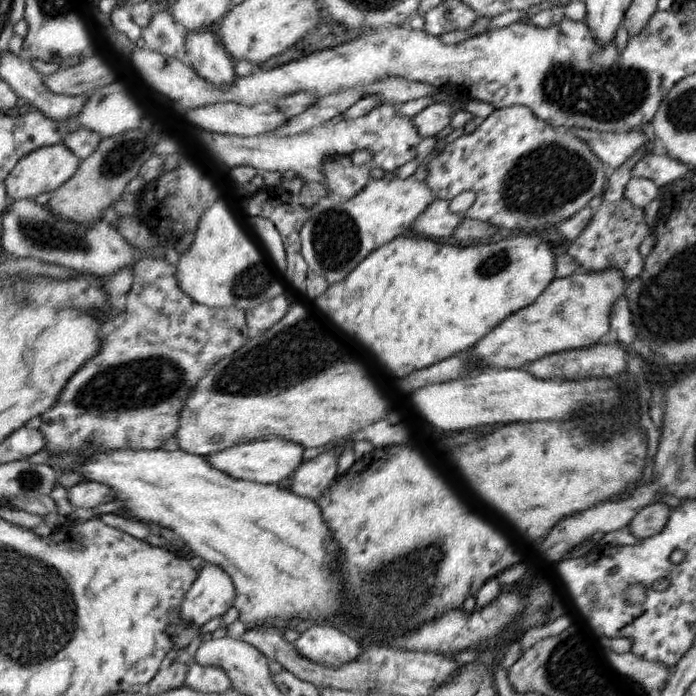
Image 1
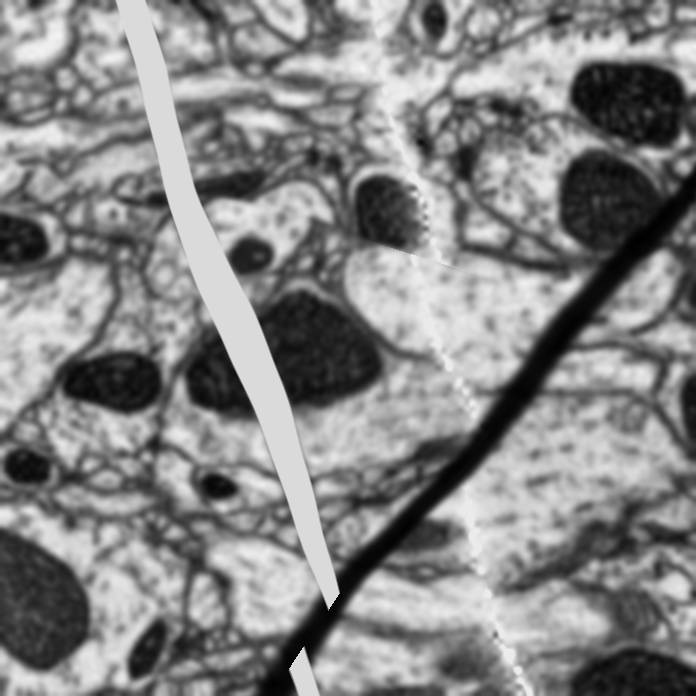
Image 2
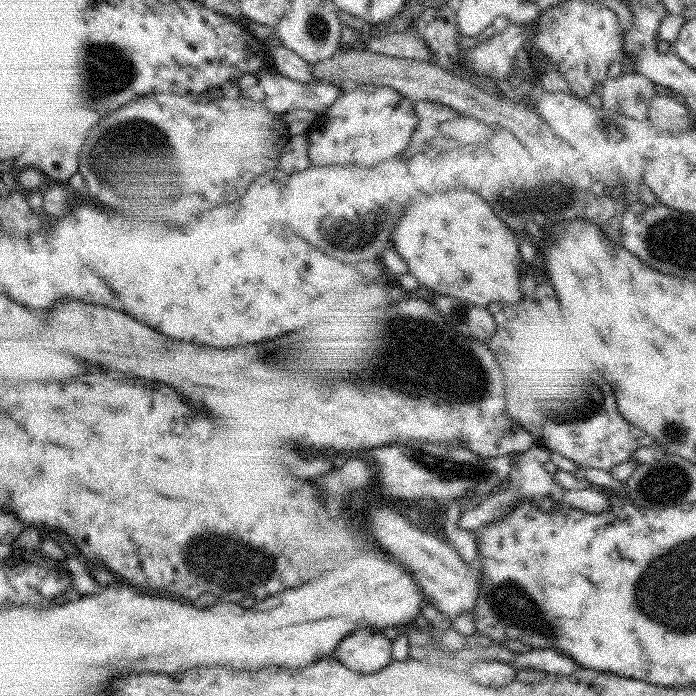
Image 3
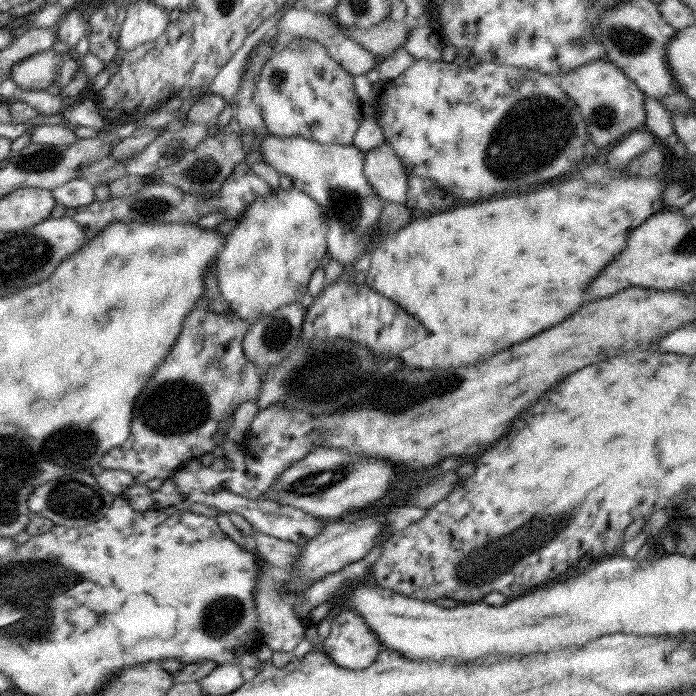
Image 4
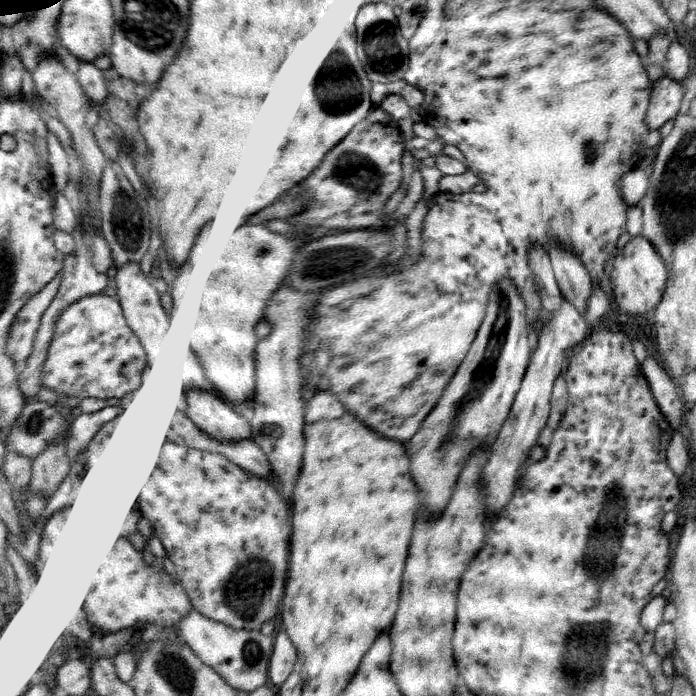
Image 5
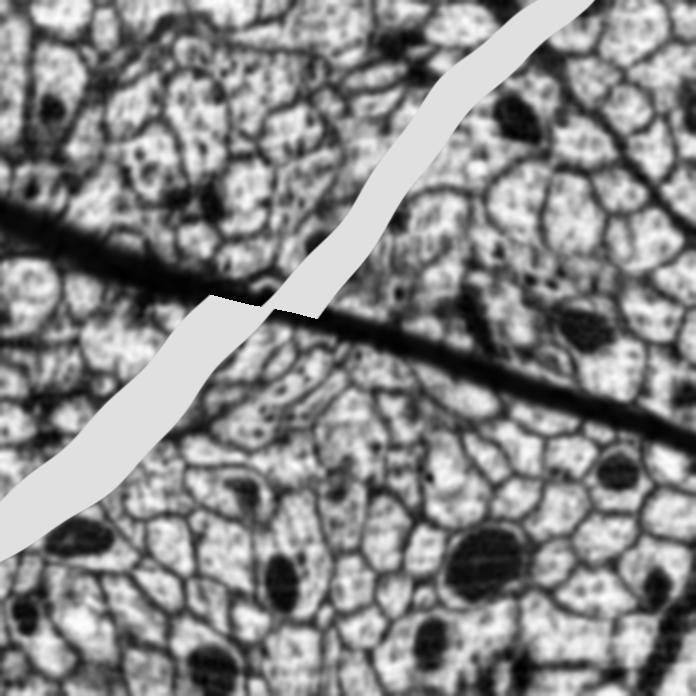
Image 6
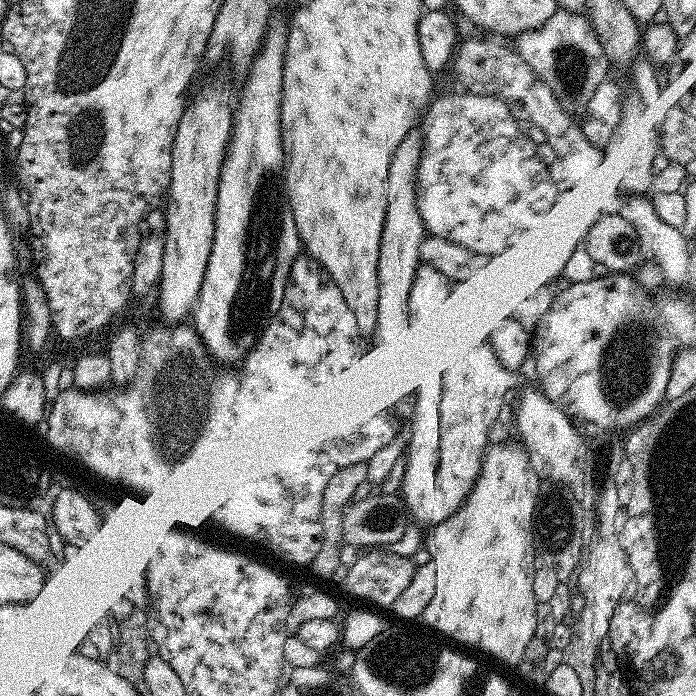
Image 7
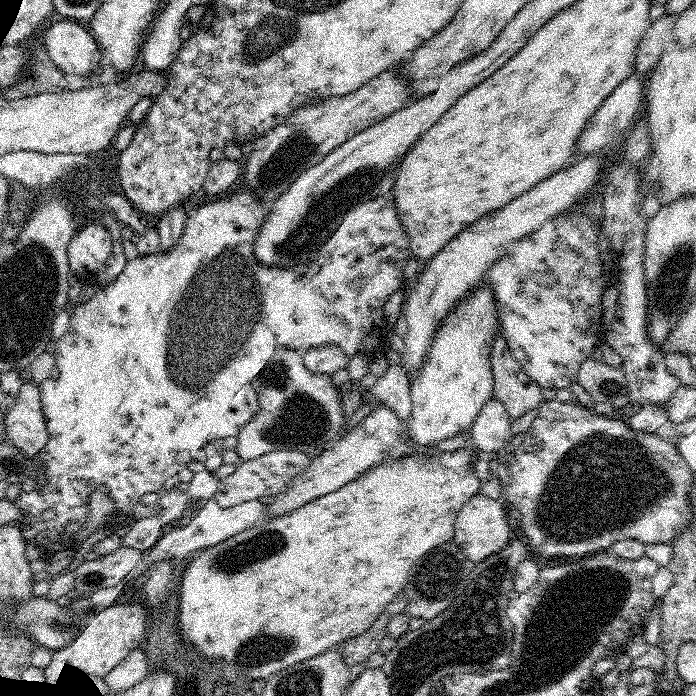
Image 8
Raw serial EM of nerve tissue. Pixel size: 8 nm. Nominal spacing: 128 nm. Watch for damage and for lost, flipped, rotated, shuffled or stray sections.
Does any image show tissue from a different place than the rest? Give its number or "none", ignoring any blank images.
6

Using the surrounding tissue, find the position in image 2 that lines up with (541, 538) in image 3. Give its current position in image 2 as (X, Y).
(161, 542)

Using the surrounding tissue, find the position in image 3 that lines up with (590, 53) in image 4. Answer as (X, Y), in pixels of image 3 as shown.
(88, 85)

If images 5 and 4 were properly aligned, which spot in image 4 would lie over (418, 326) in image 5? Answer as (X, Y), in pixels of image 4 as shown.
(356, 367)

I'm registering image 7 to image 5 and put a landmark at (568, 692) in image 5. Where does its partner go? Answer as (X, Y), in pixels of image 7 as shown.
(111, 4)

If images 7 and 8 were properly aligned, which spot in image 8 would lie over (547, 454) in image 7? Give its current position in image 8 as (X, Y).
(474, 513)

